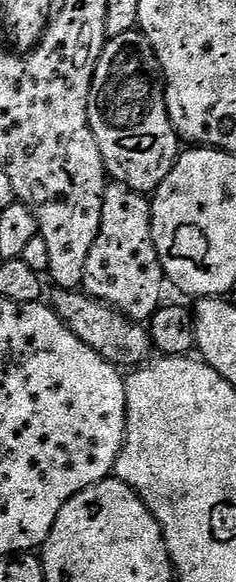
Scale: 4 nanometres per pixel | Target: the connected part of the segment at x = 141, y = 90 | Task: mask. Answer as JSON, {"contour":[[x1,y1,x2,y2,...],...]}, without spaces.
{"contour":[[136,28,106,40,105,49,101,52,101,58,93,76,89,125,93,128,106,174,116,184,125,185,137,193,149,195,161,186,163,179,167,179,167,175,173,170,173,165,179,156,179,148,177,149,179,138,167,111,165,79,157,53,145,38,144,33]]}

